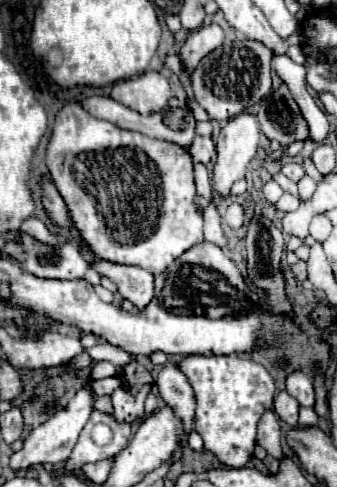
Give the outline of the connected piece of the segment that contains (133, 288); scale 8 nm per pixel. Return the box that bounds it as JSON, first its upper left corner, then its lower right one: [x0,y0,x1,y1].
[95,263,153,311]

